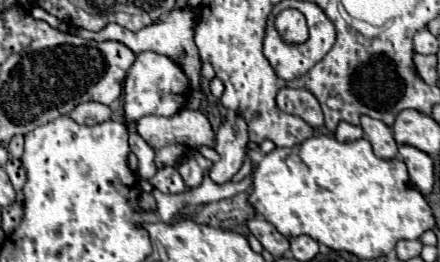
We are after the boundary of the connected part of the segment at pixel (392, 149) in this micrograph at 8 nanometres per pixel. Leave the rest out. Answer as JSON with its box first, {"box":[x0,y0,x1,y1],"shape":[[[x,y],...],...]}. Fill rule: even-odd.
{"box":[362,116,398,160],"shape":[[[362,116],[362,130],[366,134],[366,140],[372,144],[374,148],[374,154],[382,160],[394,160],[398,156],[398,144],[392,136],[392,130],[380,122],[380,120],[374,120],[374,118],[368,118],[368,116]]]}

